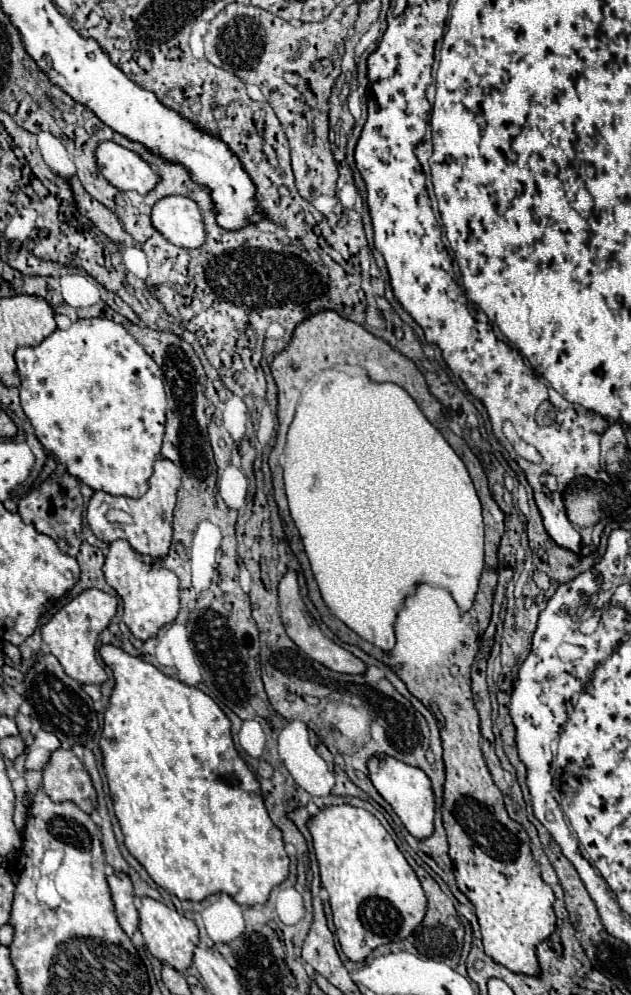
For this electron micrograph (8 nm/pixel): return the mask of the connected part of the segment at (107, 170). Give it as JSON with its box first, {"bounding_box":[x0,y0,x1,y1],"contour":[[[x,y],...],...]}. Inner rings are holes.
{"bounding_box":[96,142,162,196],"contour":[[[102,142],[96,158],[102,176],[118,190],[136,190],[146,196],[162,180],[144,158],[116,142]]]}

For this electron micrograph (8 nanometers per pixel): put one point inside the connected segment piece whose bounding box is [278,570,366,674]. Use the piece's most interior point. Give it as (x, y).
(301, 627)

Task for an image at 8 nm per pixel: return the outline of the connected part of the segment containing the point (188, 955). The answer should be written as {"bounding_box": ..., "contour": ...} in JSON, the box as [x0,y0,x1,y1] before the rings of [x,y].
{"bounding_box":[140,898,198,972],"contour":[[[142,898],[140,906],[140,932],[144,936],[144,944],[150,950],[152,956],[156,956],[160,962],[166,962],[174,966],[178,972],[186,972],[186,968],[192,964],[194,948],[198,944],[198,928],[192,920],[186,916],[178,914],[174,908],[168,908],[166,904],[152,900],[152,898]]]}

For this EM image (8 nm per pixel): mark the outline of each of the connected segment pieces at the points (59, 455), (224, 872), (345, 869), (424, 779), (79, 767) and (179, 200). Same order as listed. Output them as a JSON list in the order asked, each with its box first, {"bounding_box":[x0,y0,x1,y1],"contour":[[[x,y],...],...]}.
[{"bounding_box":[16,318,166,498],"contour":[[[106,318],[76,320],[68,330],[54,330],[42,344],[16,350],[20,400],[46,452],[68,466],[68,474],[114,496],[138,498],[148,492],[152,466],[162,448],[166,423],[166,393],[162,370],[120,324]]]},{"bounding_box":[100,644,290,906],"contour":[[[102,644],[100,656],[102,656],[104,664],[108,668],[112,668],[112,674],[116,678],[116,686],[114,686],[112,696],[110,696],[108,710],[104,714],[104,730],[102,730],[102,738],[100,738],[100,750],[104,754],[104,768],[106,768],[106,776],[108,776],[110,796],[112,796],[112,802],[114,802],[114,812],[116,812],[116,818],[120,822],[120,828],[122,828],[122,834],[124,834],[124,844],[126,844],[128,852],[146,868],[150,878],[160,888],[164,888],[170,894],[176,894],[180,900],[200,902],[210,894],[224,892],[224,894],[232,896],[240,906],[266,904],[272,888],[282,884],[288,878],[290,858],[288,858],[288,854],[284,850],[282,832],[274,826],[274,822],[270,820],[270,816],[266,812],[264,796],[262,796],[262,790],[260,790],[260,784],[258,784],[254,772],[246,766],[246,762],[240,758],[238,750],[234,748],[228,716],[202,690],[162,674],[158,668],[144,662],[142,658],[130,656],[124,650],[120,650],[120,648],[112,646],[112,644]]]},{"bounding_box":[308,804,426,962],"contour":[[[342,804],[342,806],[328,806],[320,810],[320,814],[310,820],[308,830],[314,840],[322,886],[330,894],[336,936],[342,946],[342,952],[352,962],[364,962],[374,948],[408,938],[412,930],[424,920],[426,894],[420,886],[416,872],[406,862],[406,858],[402,856],[396,842],[386,832],[386,828],[380,824],[380,820],[368,810]]]},{"bounding_box":[368,756,436,838],"contour":[[[374,756],[368,764],[370,778],[374,788],[380,792],[380,796],[392,806],[392,810],[398,814],[406,830],[414,838],[428,838],[434,832],[434,812],[436,812],[436,798],[432,792],[432,784],[428,776],[410,764],[402,764],[400,760],[394,760],[390,756]]]},{"bounding_box":[44,748,98,814],"contour":[[[58,748],[52,758],[50,764],[44,768],[44,790],[50,796],[52,802],[74,802],[78,808],[82,808],[86,814],[90,814],[92,810],[96,810],[98,802],[96,802],[96,790],[94,784],[84,768],[84,764],[76,758],[76,754],[72,750],[64,750]]]},{"bounding_box":[152,196,206,248],"contour":[[[166,196],[156,202],[152,224],[164,238],[182,248],[200,248],[206,240],[202,212],[188,196]]]}]

